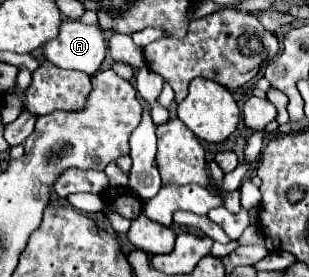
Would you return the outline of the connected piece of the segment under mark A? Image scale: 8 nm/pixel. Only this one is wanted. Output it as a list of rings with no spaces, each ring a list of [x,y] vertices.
[[[65,19],[57,37],[49,39],[41,49],[45,59],[53,65],[93,75],[107,53],[107,39],[99,25],[83,25],[81,21]]]

